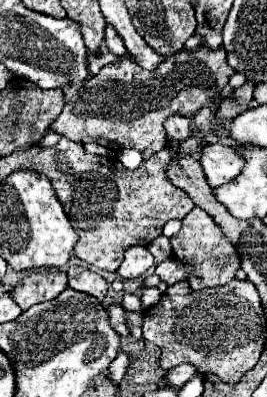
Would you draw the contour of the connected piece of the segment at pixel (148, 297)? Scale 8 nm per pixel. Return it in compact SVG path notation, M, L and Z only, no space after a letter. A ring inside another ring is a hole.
M156 287L142 289L142 293L140 293L140 301L142 301L142 307L144 307L144 309L154 307L154 305L158 303L158 299L160 299L160 291L158 291Z

